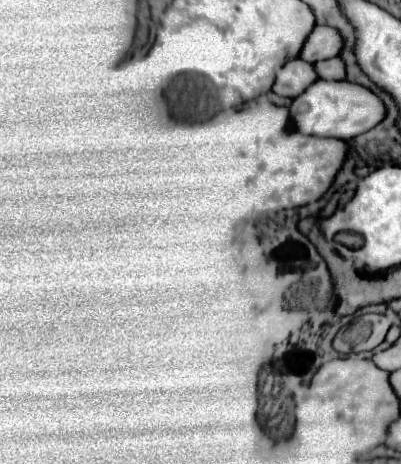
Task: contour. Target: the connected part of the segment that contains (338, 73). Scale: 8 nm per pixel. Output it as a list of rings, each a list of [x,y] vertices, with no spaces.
[[[332,58],[324,62],[316,62],[316,72],[324,80],[346,80],[346,64],[342,58]]]

